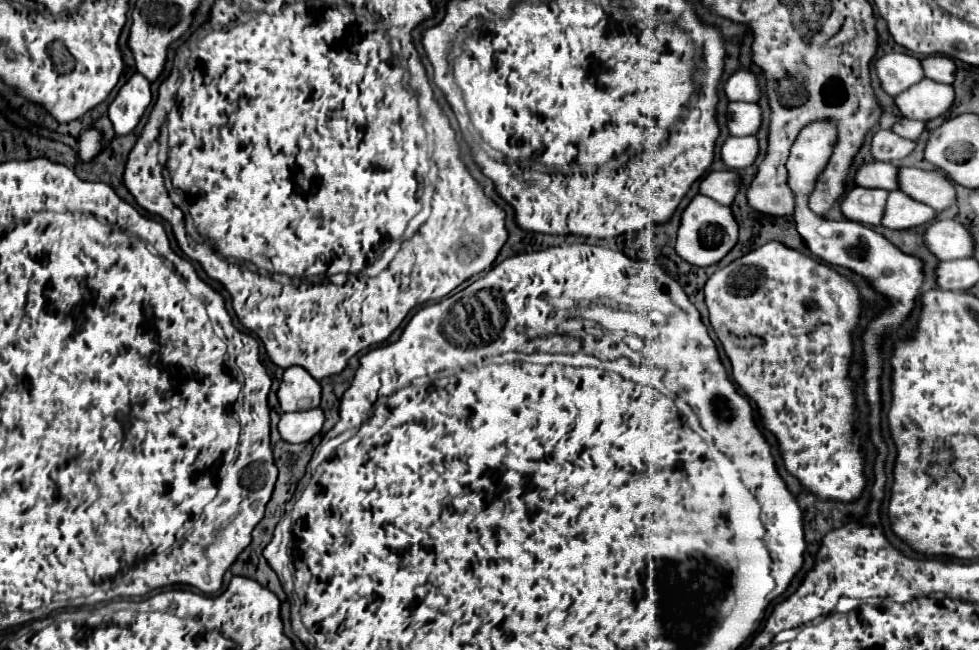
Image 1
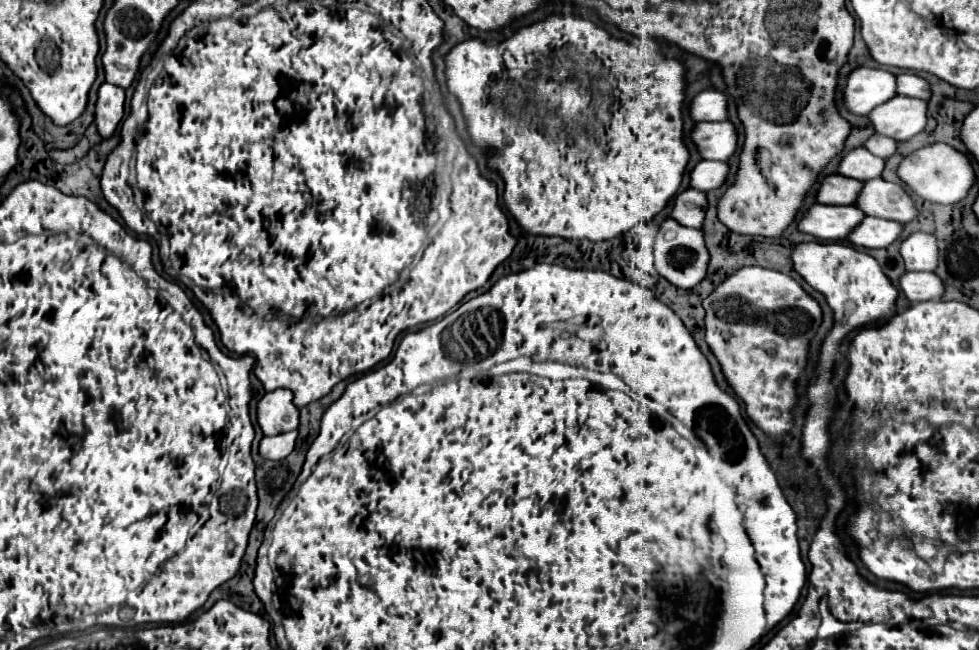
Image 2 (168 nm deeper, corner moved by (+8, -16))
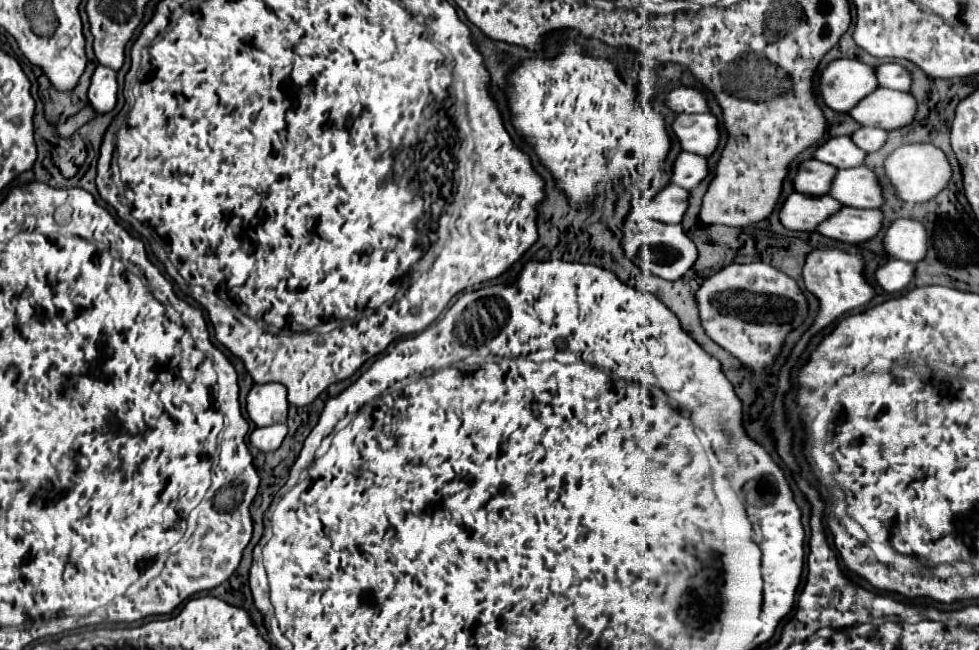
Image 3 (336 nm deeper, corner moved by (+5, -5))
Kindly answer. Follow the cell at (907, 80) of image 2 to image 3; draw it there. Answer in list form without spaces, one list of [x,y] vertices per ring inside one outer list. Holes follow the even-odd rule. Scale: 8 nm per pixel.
[[[884,63],[876,67],[876,75],[882,87],[888,89],[898,89],[898,91],[910,91],[912,87],[912,75],[906,67],[898,63]]]

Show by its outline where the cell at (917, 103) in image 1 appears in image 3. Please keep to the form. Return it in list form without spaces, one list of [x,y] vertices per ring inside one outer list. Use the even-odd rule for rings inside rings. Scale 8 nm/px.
[[[878,87],[874,93],[864,97],[850,115],[860,125],[870,127],[882,127],[886,131],[906,127],[914,121],[914,115],[918,111],[916,99],[910,93]]]

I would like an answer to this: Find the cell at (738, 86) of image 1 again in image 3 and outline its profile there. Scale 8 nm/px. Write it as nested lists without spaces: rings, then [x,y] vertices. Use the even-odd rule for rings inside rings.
[[[678,87],[668,95],[666,101],[676,113],[710,113],[706,93],[696,87]]]

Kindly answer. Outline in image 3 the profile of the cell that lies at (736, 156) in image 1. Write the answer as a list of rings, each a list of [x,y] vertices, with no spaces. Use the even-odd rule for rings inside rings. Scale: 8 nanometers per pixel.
[[[680,153],[674,169],[672,169],[672,183],[684,187],[684,189],[694,189],[700,185],[700,181],[708,175],[708,159],[700,157],[696,153]]]

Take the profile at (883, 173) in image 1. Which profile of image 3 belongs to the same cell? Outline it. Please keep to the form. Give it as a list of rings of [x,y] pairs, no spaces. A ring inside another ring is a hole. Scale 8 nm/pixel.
[[[804,161],[794,177],[794,189],[804,195],[824,195],[828,193],[828,181],[836,175],[834,165],[824,165],[822,161]]]

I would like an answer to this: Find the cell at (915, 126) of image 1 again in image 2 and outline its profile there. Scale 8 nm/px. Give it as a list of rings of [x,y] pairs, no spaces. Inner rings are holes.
[[[873,134],[865,144],[863,144],[869,152],[873,152],[875,156],[879,156],[879,158],[889,158],[889,156],[893,156],[895,154],[895,150],[897,150],[897,142],[893,142],[891,138],[887,138],[887,136],[879,136],[879,134]]]

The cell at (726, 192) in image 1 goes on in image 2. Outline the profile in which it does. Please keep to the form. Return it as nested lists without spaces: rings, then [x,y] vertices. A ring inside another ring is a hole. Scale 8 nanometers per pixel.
[[[687,188],[677,194],[669,218],[687,228],[701,228],[701,220],[705,218],[705,204],[707,198],[703,192]]]

